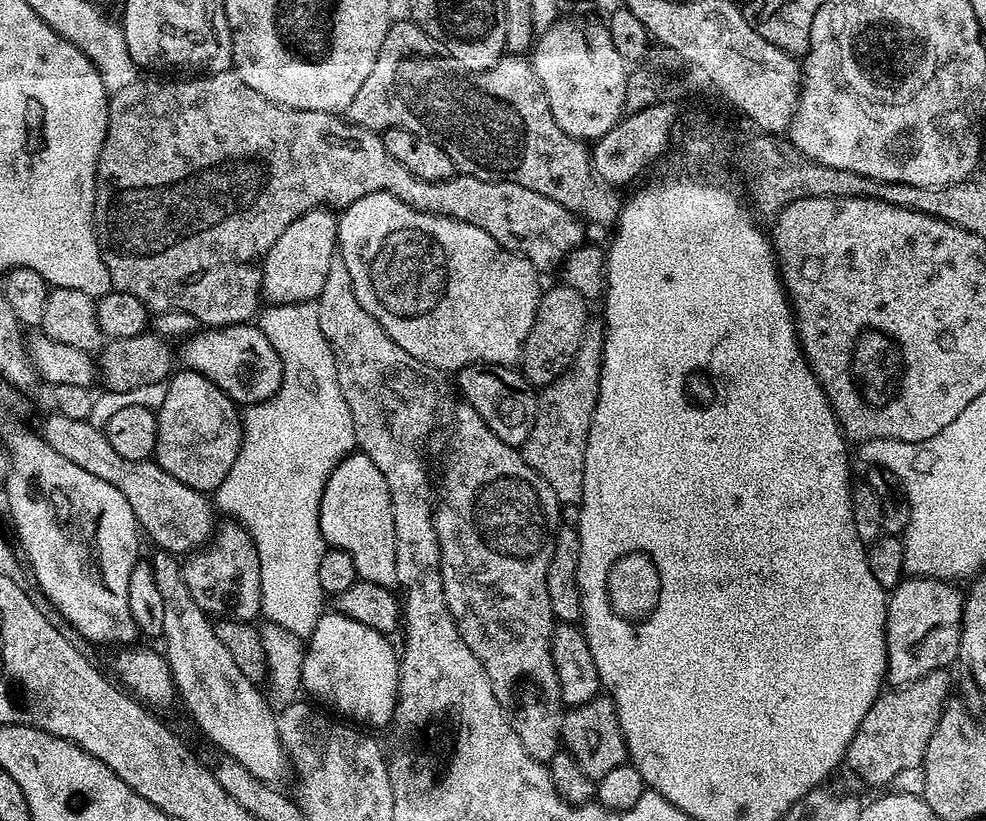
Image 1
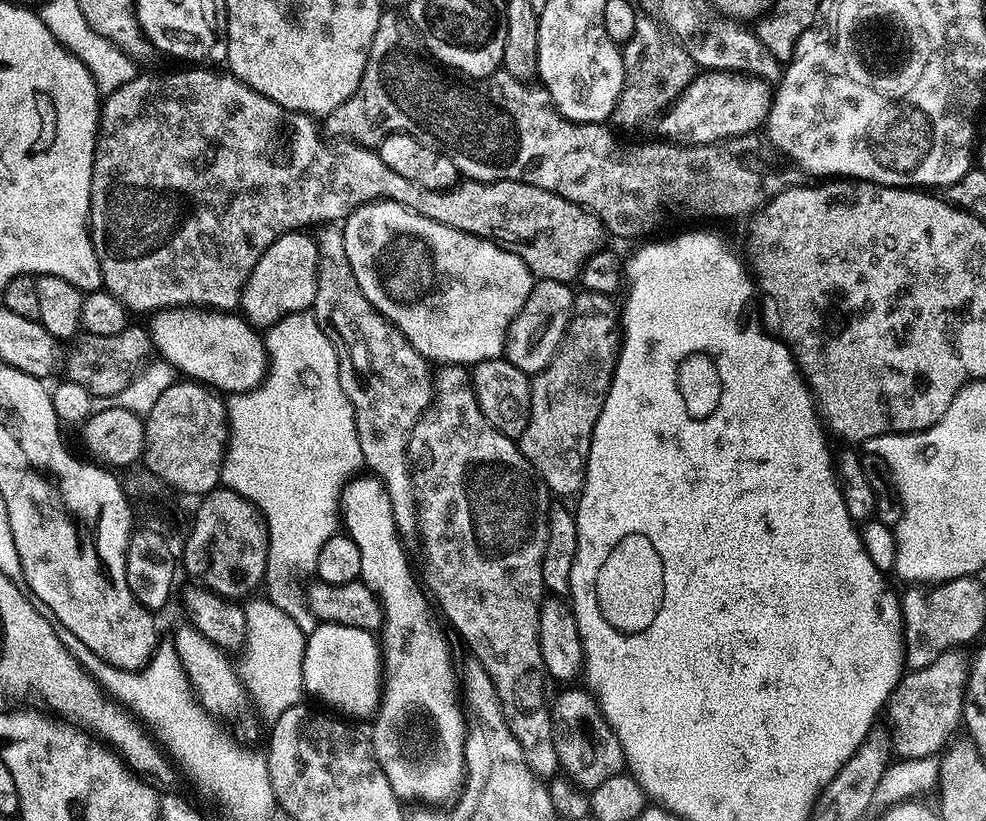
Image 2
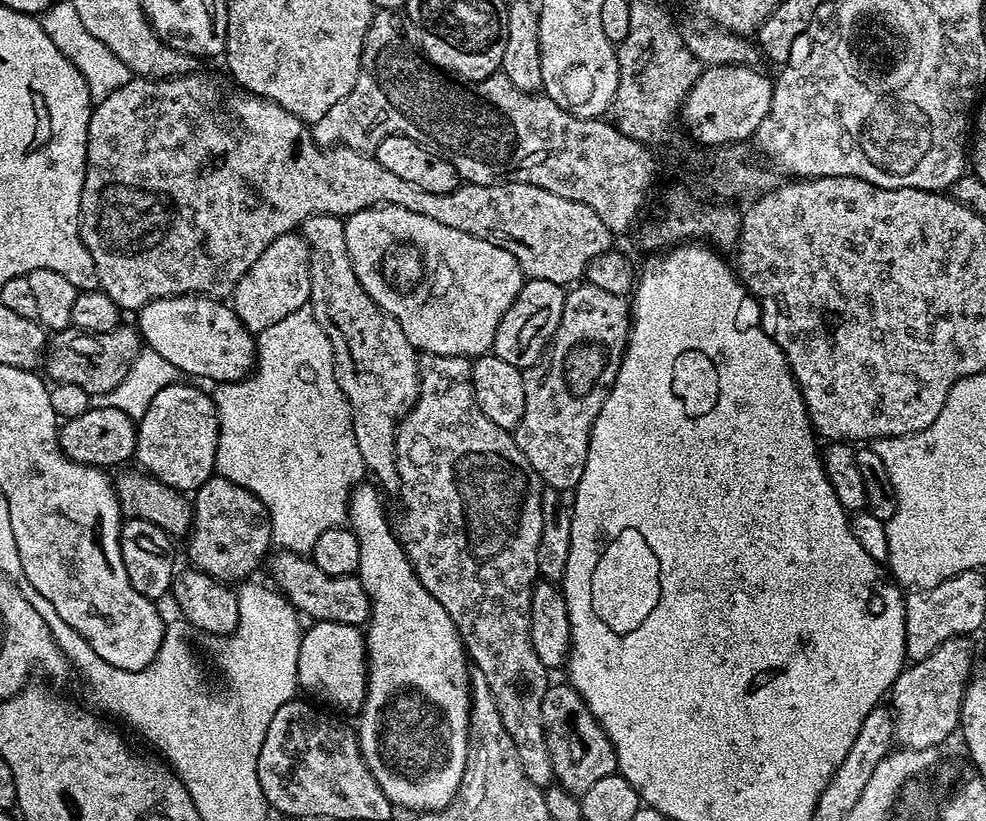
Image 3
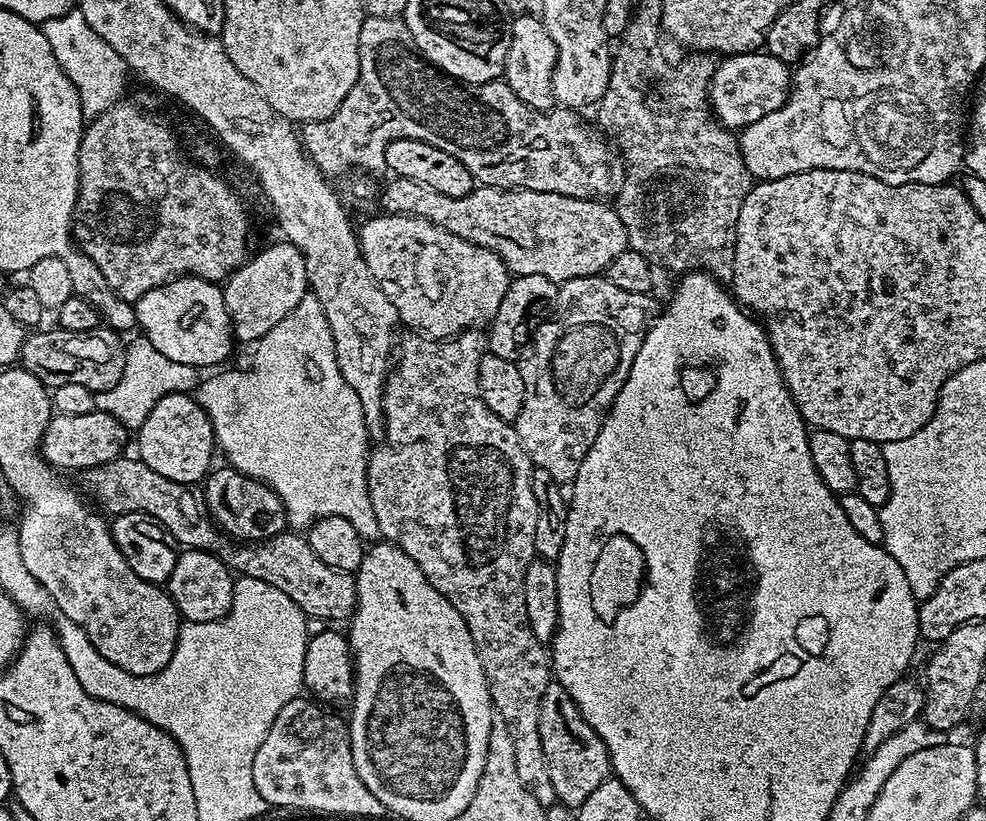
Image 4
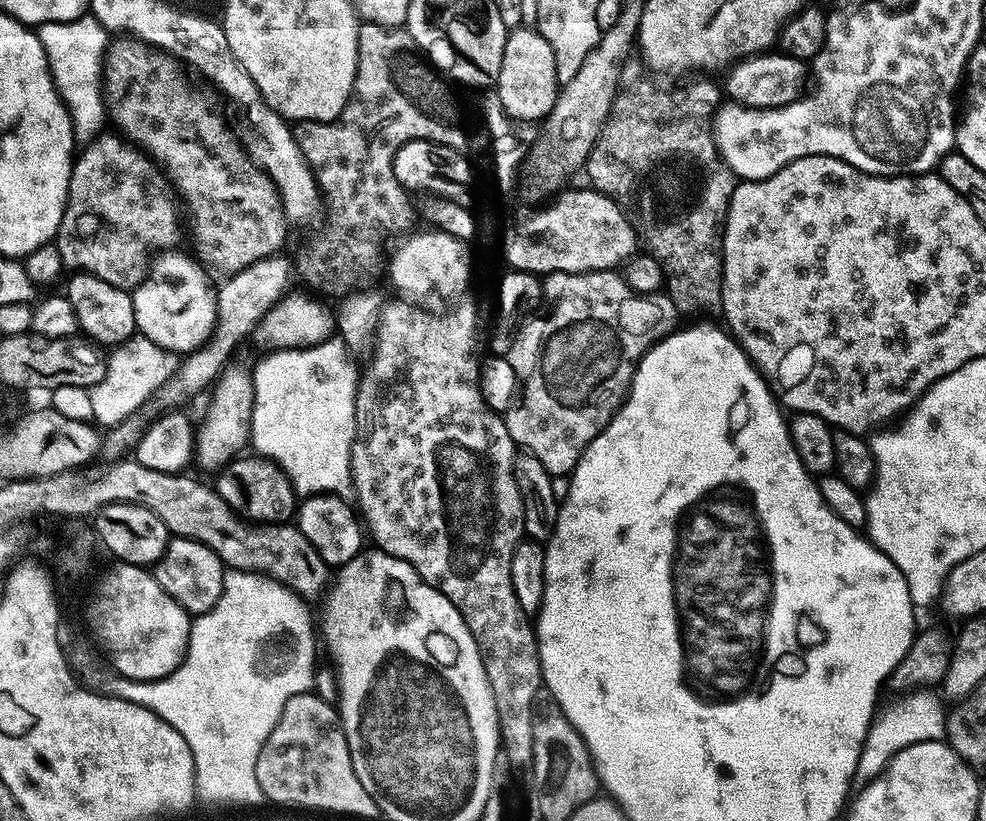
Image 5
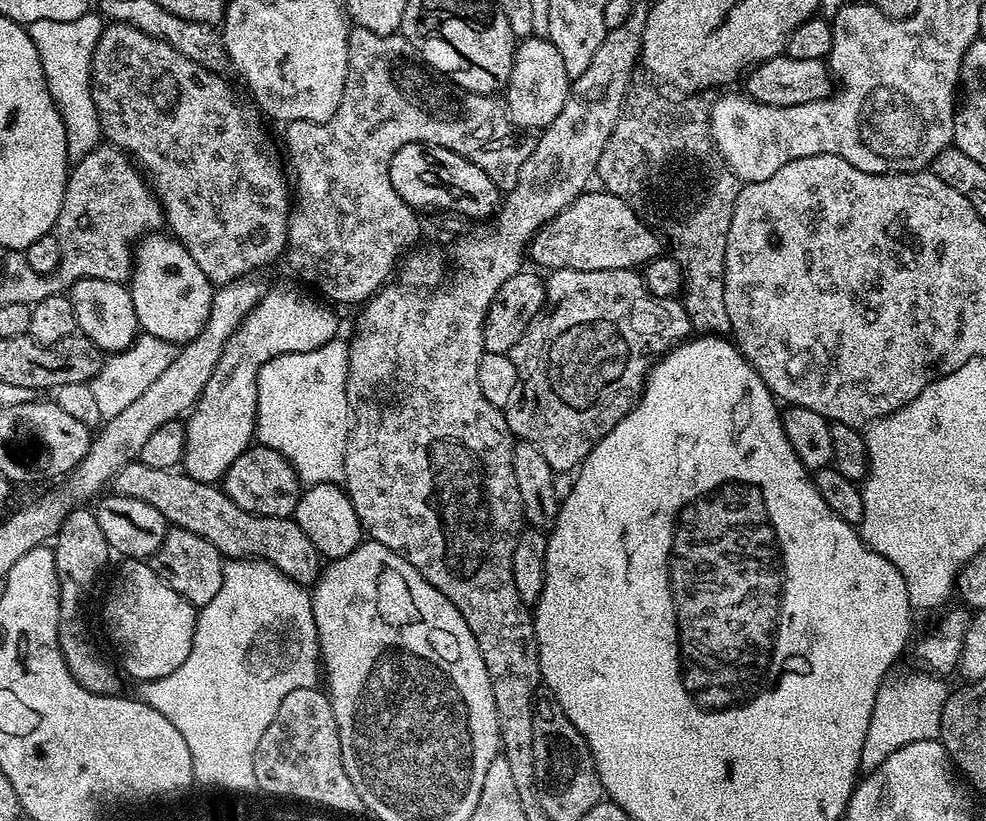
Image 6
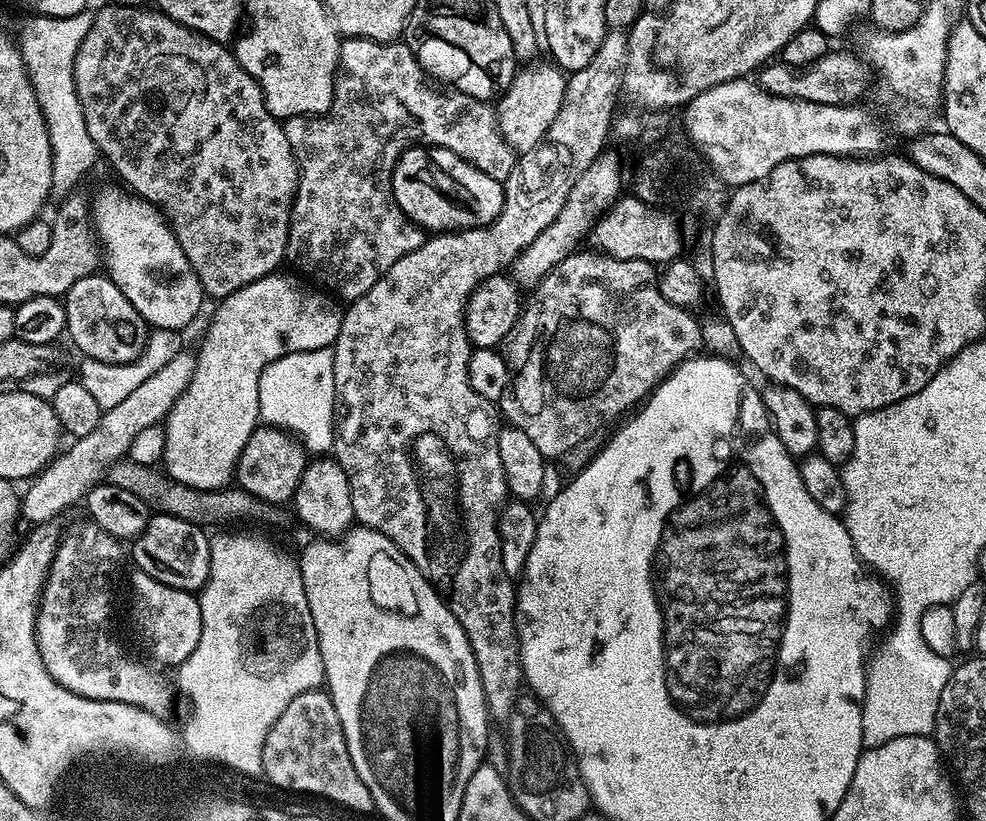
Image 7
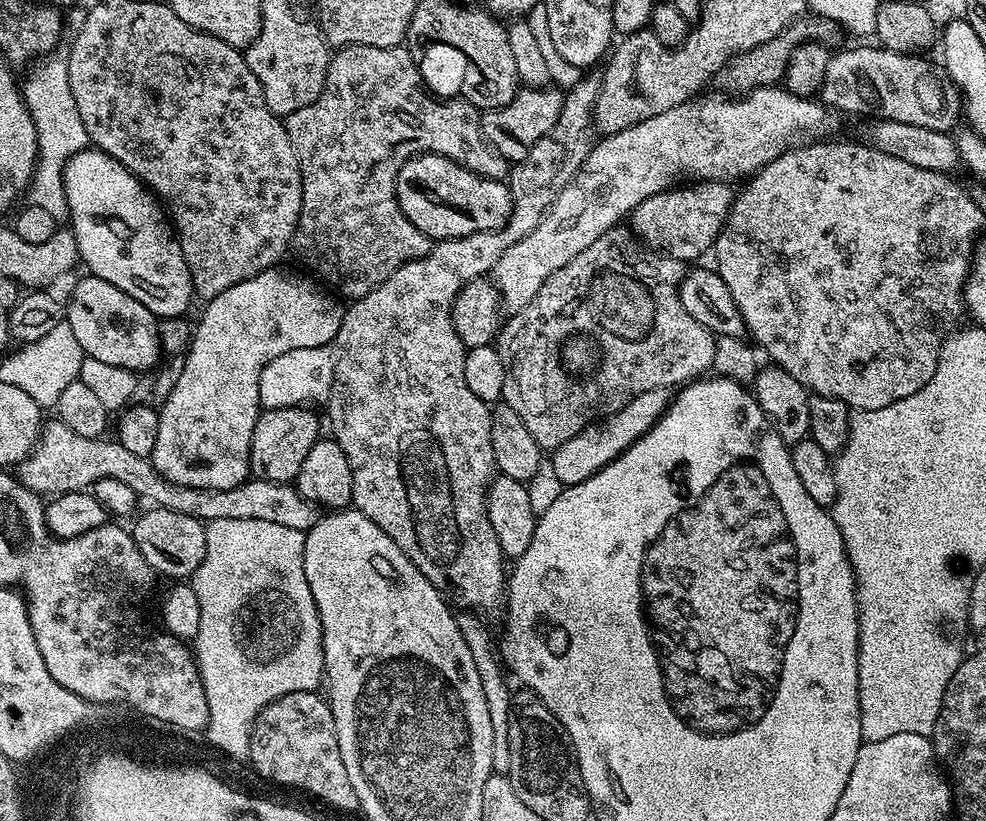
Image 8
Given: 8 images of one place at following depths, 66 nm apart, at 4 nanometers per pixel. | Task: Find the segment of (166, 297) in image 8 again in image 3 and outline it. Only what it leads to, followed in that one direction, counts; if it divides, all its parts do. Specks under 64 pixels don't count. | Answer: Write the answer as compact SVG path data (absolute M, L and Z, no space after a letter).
M171 296L139 309L138 331L143 343L188 378L201 376L217 385L243 380L256 366L256 336L227 303L210 296Z

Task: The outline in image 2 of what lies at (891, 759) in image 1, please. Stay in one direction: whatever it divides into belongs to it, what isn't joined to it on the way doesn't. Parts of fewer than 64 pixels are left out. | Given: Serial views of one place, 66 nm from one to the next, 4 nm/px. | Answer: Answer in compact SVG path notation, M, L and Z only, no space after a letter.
M956 650L941 652L930 666L909 671L888 697L886 714L888 712L892 748L897 757L905 760L928 758L931 752L937 753L945 745L948 734L961 723L966 707L968 664L960 654Z

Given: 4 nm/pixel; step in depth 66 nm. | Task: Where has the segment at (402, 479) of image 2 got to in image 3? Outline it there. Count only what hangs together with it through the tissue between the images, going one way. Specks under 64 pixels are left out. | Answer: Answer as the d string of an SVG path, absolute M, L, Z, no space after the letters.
M313 215L302 225L310 258L310 307L318 326L326 330L334 354L334 374L342 394L352 407L352 429L364 467L386 487L397 489L400 469L396 467L398 429L404 415L411 413L420 397L421 361L417 349L402 334L402 326L366 294L346 250L344 220L338 216Z

